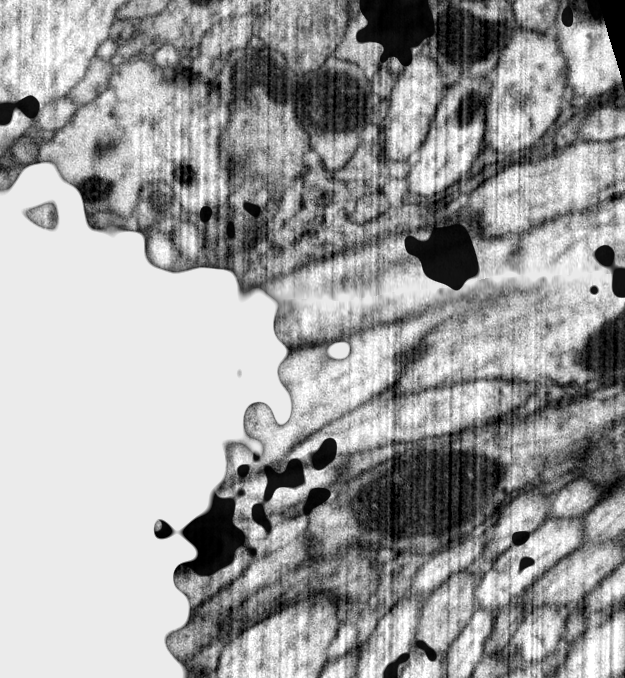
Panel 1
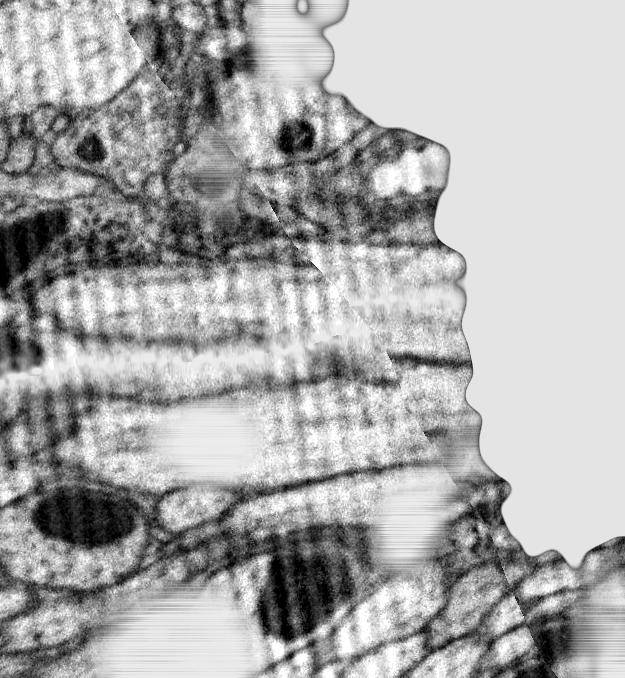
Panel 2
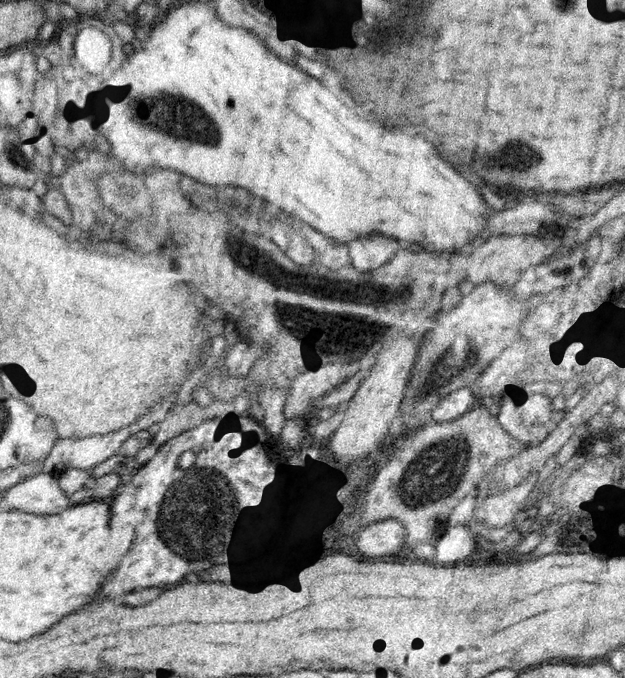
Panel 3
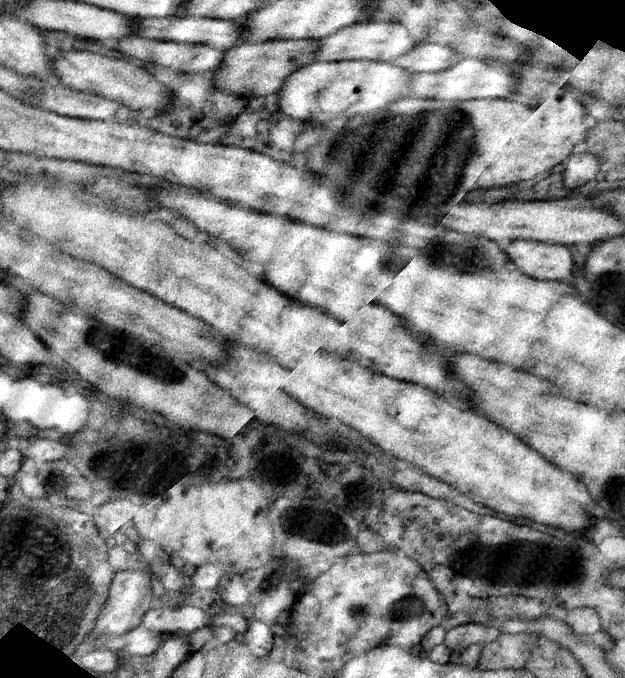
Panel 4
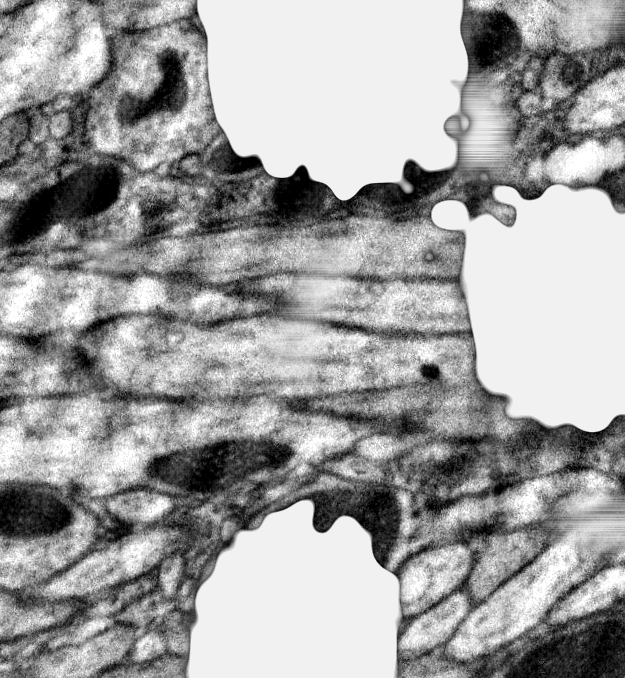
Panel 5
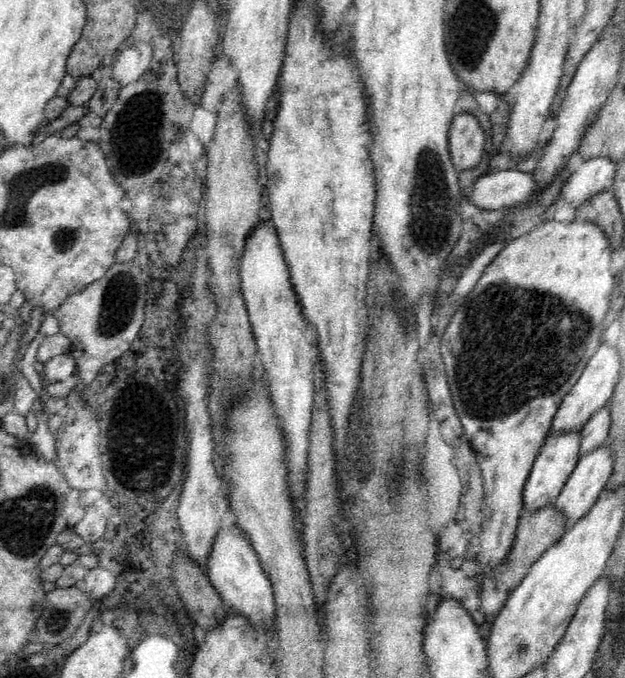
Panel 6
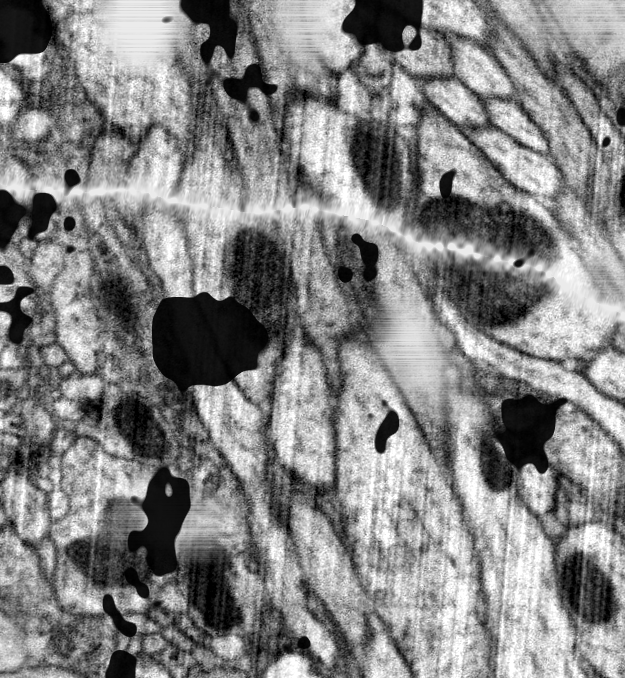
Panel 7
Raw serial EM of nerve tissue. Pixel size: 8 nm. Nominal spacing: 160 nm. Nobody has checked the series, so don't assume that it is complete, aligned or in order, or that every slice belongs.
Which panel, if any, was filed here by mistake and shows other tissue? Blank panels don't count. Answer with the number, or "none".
3

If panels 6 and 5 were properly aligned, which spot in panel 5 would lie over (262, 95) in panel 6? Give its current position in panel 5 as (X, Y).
(66, 306)

